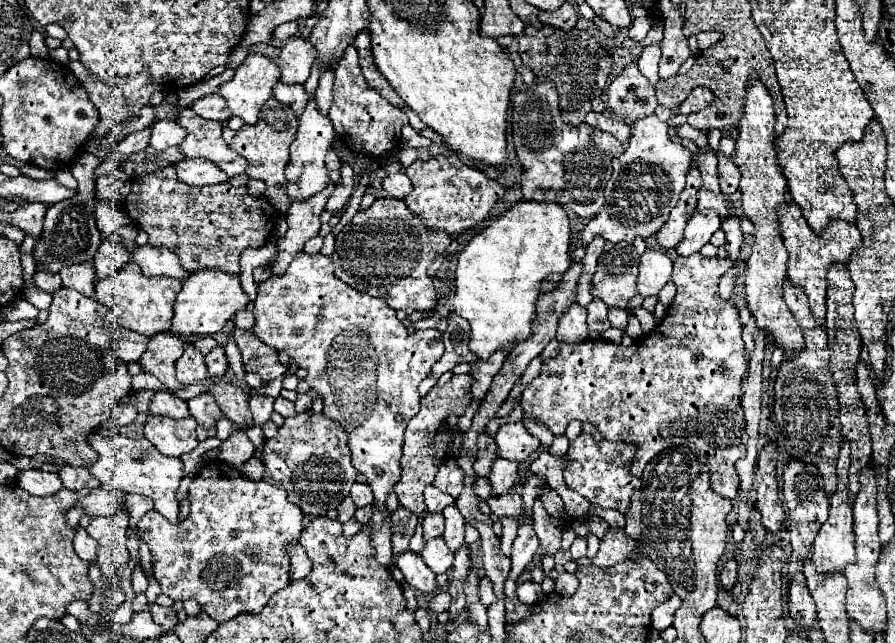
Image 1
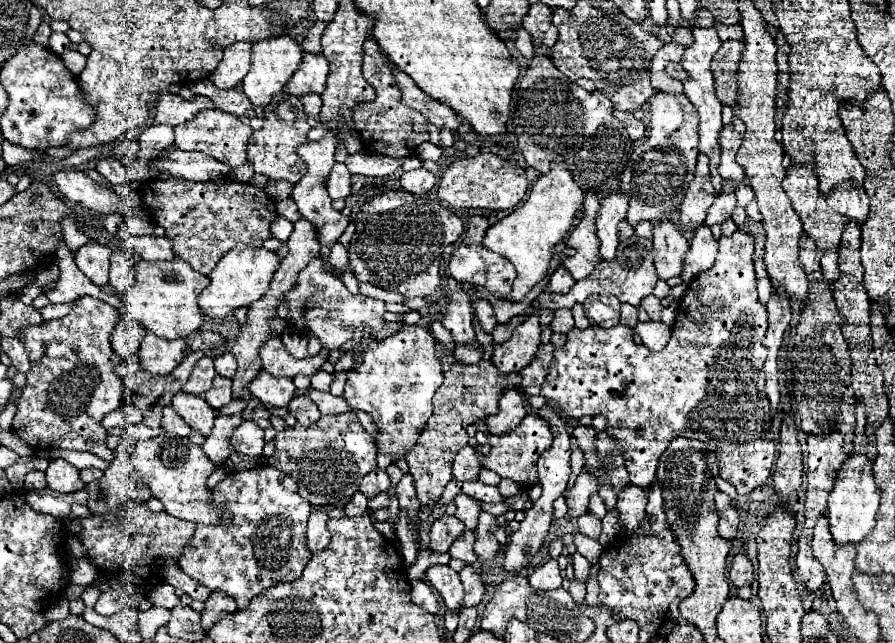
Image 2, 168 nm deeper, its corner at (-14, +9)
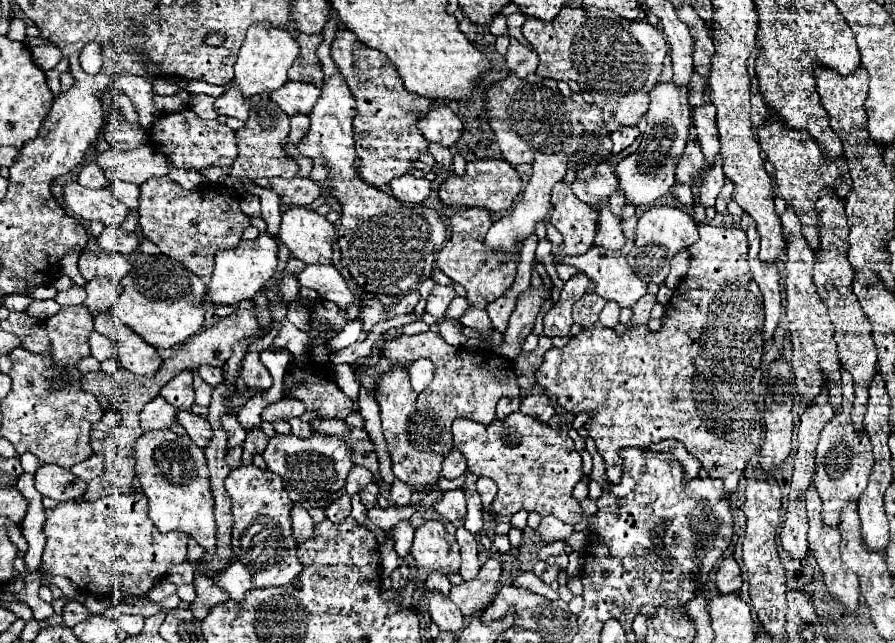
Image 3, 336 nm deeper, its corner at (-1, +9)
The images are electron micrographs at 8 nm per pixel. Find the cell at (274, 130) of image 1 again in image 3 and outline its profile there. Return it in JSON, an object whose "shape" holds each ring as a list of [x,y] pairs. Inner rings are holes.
{"shape":[[[261,98],[257,104],[251,106],[251,114],[245,122],[245,128],[235,132],[239,156],[233,162],[229,176],[249,178],[249,180],[273,178],[273,176],[293,178],[299,166],[291,158],[287,158],[281,148],[281,140],[287,138],[287,134],[289,134],[289,116],[285,116],[285,112],[271,98]]]}

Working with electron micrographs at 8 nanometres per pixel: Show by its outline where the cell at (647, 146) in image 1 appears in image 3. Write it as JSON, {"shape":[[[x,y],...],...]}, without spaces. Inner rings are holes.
{"shape":[[[673,80],[659,82],[651,94],[651,104],[647,112],[647,130],[641,134],[639,148],[623,158],[615,172],[619,178],[619,188],[625,192],[627,202],[635,206],[649,206],[663,198],[675,184],[675,164],[683,154],[691,128],[691,108],[687,104],[687,88],[679,88]]]}

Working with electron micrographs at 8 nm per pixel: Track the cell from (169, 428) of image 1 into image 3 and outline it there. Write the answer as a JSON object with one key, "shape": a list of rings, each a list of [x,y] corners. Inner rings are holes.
{"shape":[[[161,396],[153,398],[141,410],[141,428],[147,430],[167,430],[173,422],[177,422],[177,410],[171,408]]]}

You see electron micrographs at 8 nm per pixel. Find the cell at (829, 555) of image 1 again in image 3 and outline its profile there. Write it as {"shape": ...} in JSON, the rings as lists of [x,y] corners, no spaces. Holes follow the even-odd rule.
{"shape":[[[843,368],[841,370],[841,386],[843,386],[843,402],[839,412],[829,420],[829,424],[823,428],[823,434],[817,444],[815,454],[815,486],[819,490],[819,496],[823,498],[823,522],[829,526],[839,524],[841,510],[851,502],[851,498],[859,498],[861,492],[867,488],[867,480],[873,468],[873,452],[871,452],[871,440],[865,430],[855,430],[851,422],[851,408],[853,408],[853,380],[851,374]]]}

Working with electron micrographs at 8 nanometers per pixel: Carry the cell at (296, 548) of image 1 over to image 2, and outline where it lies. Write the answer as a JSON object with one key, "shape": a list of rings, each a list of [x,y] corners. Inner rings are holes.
{"shape":[[[312,512],[310,518],[308,518],[306,544],[308,544],[308,548],[310,548],[312,554],[322,552],[330,544],[330,534],[326,530],[326,520],[328,520],[326,512]]]}

